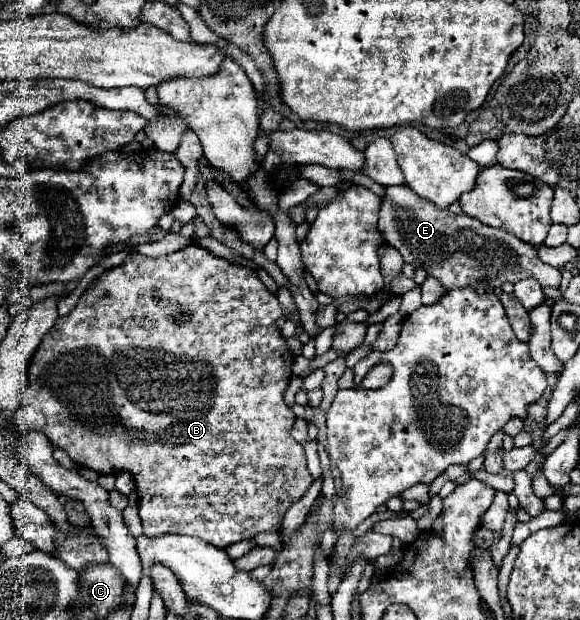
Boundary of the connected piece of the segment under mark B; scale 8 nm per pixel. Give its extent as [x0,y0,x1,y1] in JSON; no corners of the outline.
[17,244,313,548]

